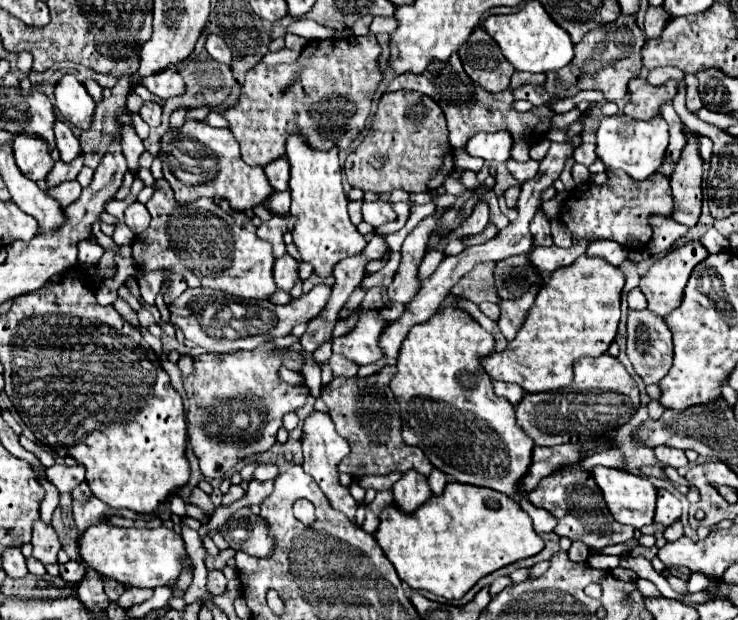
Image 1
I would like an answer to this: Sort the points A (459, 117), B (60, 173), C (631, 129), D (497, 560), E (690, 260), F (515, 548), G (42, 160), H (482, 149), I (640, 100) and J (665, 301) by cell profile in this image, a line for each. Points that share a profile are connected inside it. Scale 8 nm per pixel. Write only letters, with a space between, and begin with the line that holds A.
A
B
C
D F
E J
G
H
I

